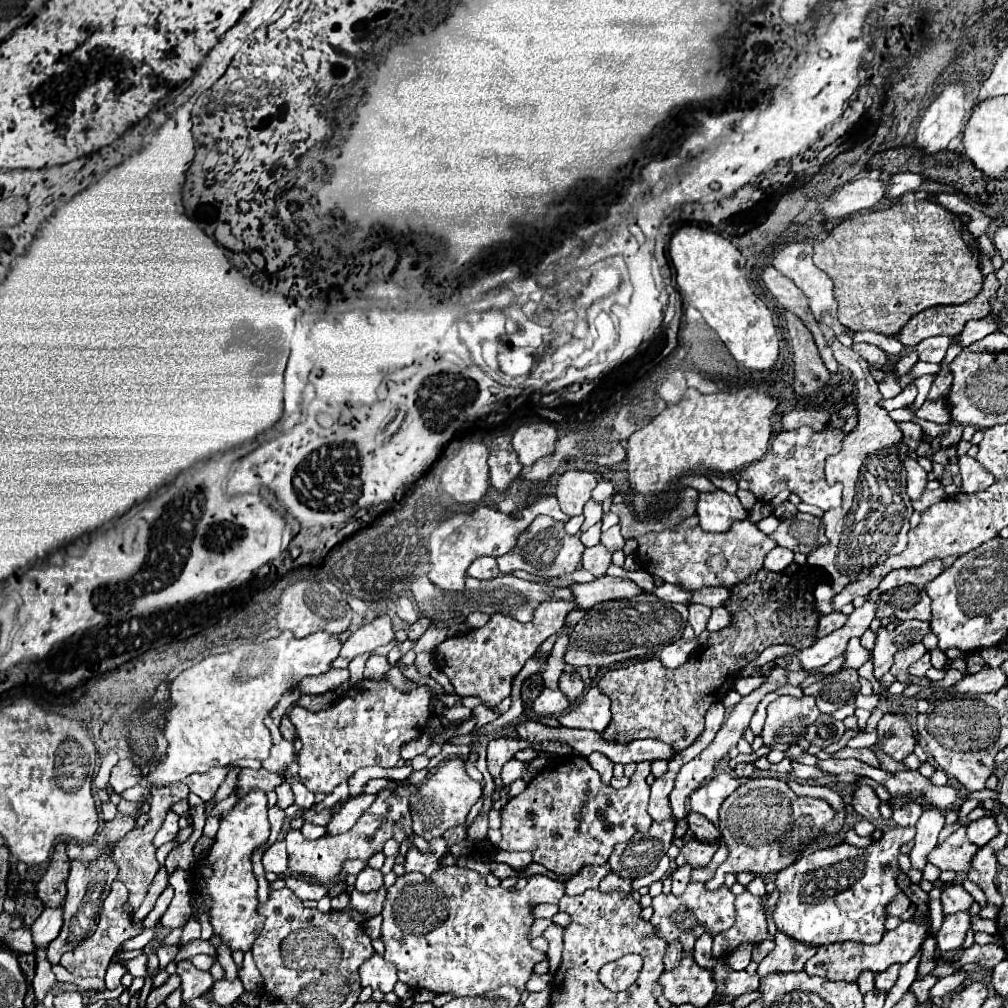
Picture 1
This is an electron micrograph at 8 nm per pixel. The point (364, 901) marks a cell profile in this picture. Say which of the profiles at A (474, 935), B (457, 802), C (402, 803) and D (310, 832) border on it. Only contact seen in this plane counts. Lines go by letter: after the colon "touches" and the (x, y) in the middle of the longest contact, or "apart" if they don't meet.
A: touches (383, 901)
B: apart
C: apart
D: apart

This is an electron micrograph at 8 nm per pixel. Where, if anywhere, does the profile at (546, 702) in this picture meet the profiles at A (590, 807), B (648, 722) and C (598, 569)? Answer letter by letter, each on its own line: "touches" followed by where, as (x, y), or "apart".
A: apart
B: apart
C: apart

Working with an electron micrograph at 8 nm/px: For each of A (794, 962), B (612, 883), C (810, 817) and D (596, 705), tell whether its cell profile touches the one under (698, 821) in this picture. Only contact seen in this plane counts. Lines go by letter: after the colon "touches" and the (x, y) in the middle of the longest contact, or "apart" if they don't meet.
A: apart
B: apart
C: touches (719, 833)
D: apart

